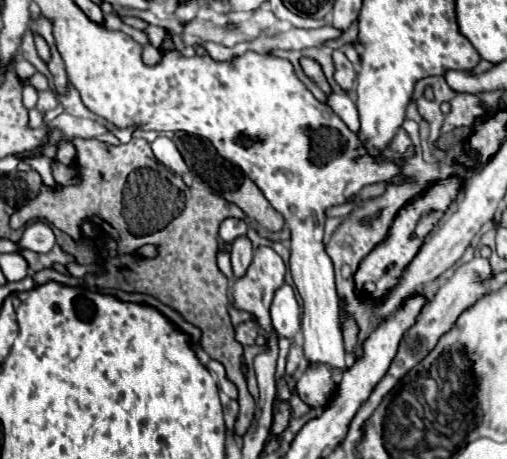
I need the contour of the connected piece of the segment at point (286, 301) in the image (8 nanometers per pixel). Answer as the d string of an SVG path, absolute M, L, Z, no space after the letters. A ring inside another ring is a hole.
M283 284L271 302L271 320L279 336L293 338L301 330L301 308L289 284Z

